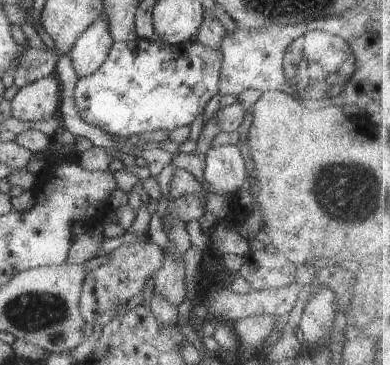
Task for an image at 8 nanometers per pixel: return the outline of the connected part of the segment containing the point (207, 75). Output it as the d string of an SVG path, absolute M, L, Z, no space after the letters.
M145 38L129 41L115 41L109 48L109 56L89 76L77 78L74 90L76 110L88 125L101 131L122 137L157 130L191 126L195 119L203 114L209 101L220 93L220 75L222 50L207 48L198 41L171 46L160 42L151 42Z

